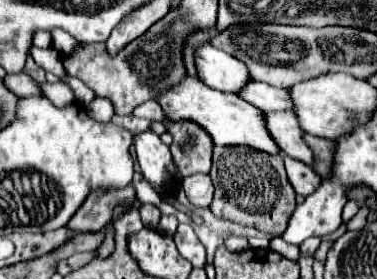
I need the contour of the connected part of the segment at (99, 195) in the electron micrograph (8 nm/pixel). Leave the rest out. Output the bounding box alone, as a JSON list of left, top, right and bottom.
[66,186,136,232]

